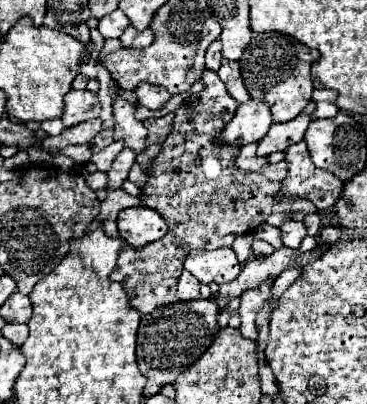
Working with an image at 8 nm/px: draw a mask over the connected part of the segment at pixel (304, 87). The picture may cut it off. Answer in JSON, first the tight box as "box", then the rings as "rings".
{"box":[239,32,319,122],"rings":[[[263,32],[253,36],[251,44],[245,48],[243,56],[239,58],[239,64],[241,64],[241,76],[245,88],[249,90],[251,98],[261,100],[269,106],[273,122],[289,122],[299,112],[303,112],[303,108],[311,100],[313,82],[309,68],[317,58],[319,58],[317,50],[303,46],[291,36]]]}

